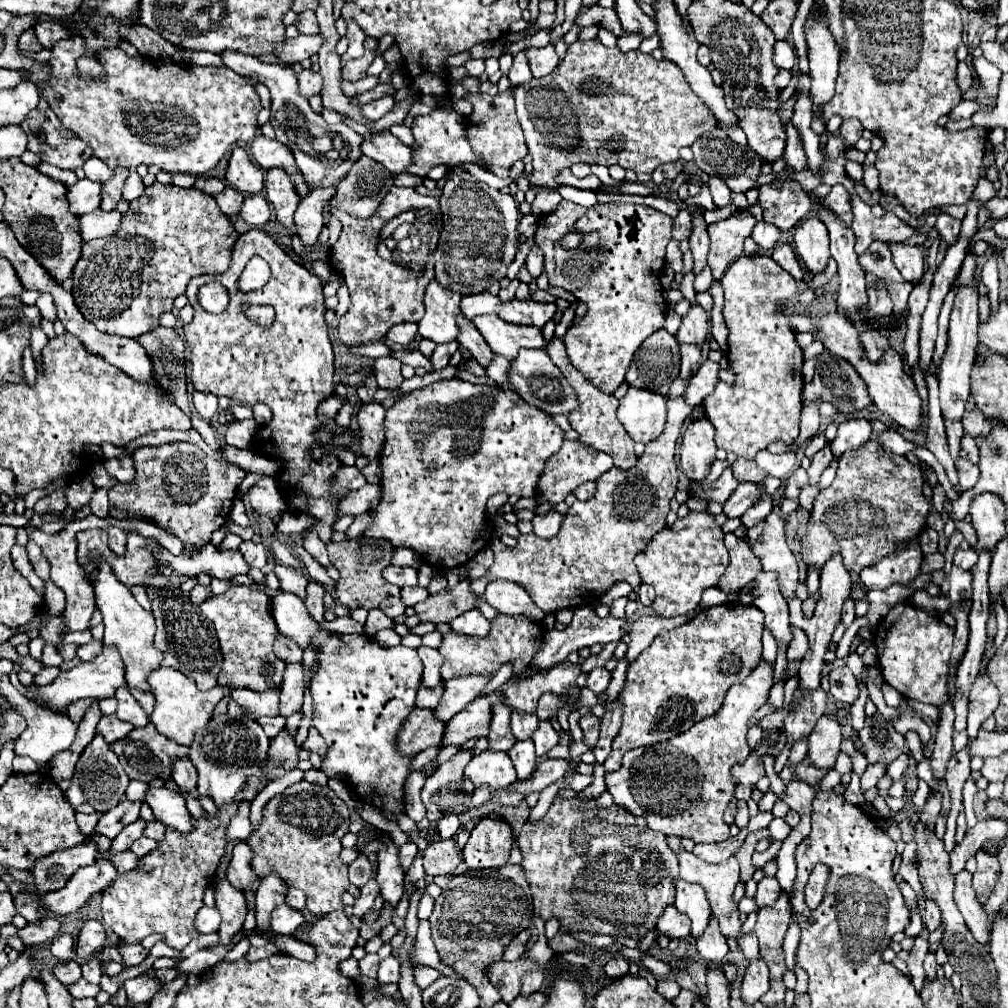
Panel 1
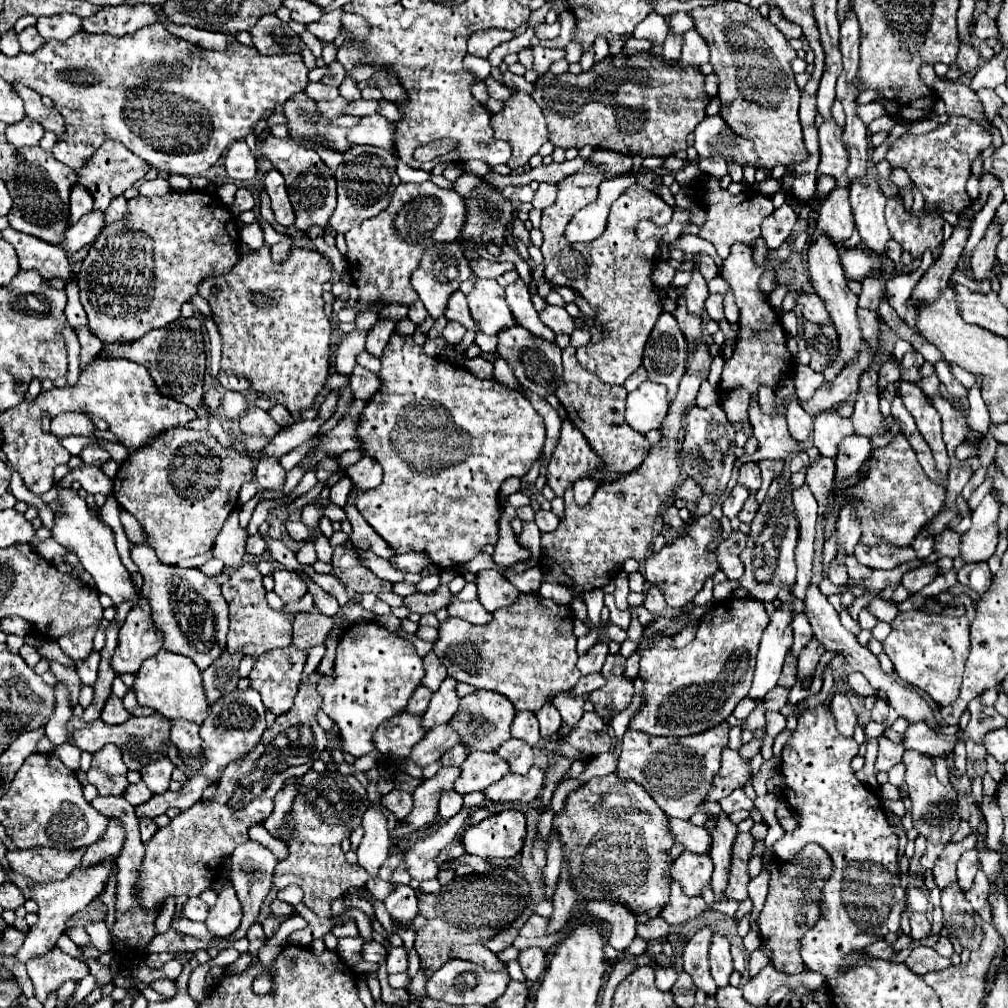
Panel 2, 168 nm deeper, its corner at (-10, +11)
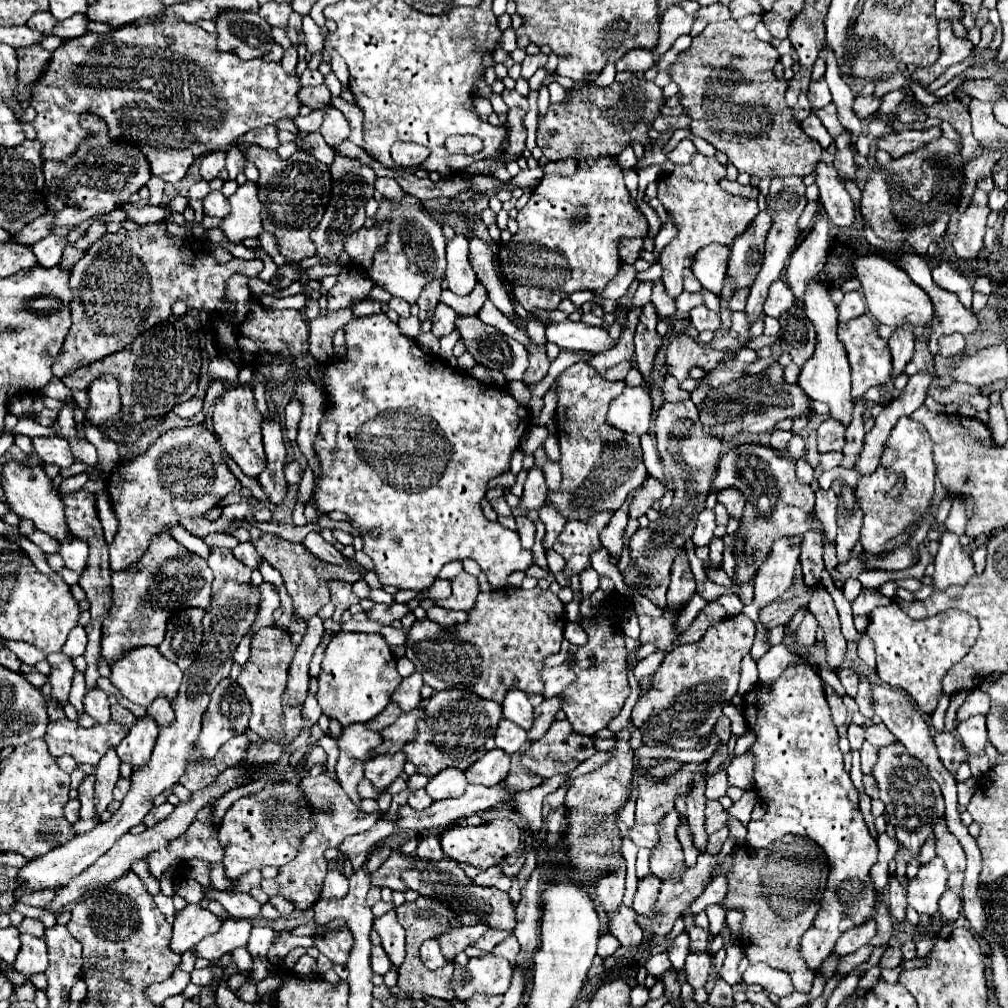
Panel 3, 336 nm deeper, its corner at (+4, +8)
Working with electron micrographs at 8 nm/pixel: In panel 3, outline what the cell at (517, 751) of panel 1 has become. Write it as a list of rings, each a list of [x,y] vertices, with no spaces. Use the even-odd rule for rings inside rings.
[[[493,750],[493,752],[487,752],[475,764],[471,764],[465,770],[465,776],[467,776],[469,784],[495,786],[495,784],[499,784],[507,776],[509,766],[511,766],[511,758],[505,756],[505,752]]]

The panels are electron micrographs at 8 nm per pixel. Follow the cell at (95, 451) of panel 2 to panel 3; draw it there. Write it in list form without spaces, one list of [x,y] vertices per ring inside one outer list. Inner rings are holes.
[[[57,436],[33,438],[33,448],[37,450],[37,456],[41,456],[45,464],[59,464],[61,468],[73,464],[69,444],[63,438],[57,438]]]

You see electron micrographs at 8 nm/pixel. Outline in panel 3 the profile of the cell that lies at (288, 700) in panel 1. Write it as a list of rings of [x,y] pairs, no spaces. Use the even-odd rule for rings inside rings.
[[[261,534],[259,540],[255,542],[257,552],[283,576],[285,588],[289,592],[289,596],[293,598],[293,606],[297,610],[297,614],[303,620],[309,620],[311,616],[315,616],[319,612],[319,608],[323,608],[329,602],[329,588],[327,582],[331,580],[341,580],[341,582],[357,582],[363,578],[363,572],[357,570],[355,566],[343,566],[343,564],[325,564],[321,560],[317,560],[315,556],[309,556],[309,552],[305,552],[303,544],[291,544],[275,534]]]

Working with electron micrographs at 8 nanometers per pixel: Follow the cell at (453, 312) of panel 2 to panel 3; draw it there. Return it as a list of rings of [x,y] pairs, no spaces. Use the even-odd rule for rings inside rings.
[[[433,280],[423,288],[421,296],[417,298],[417,306],[419,306],[417,318],[419,318],[419,322],[425,322],[433,316],[433,312],[437,308],[437,302],[439,302],[439,296],[441,296],[441,282],[439,280]]]

